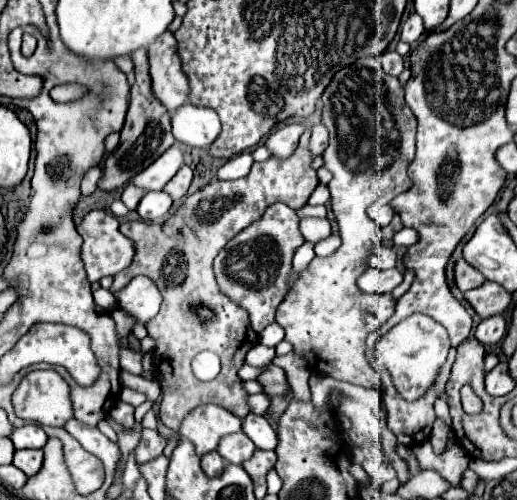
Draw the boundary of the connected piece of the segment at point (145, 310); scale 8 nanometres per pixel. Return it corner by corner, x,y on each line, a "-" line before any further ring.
134,277
126,287
116,291
114,297
118,309
126,311
136,321
132,327
136,339
144,339
148,335
146,323
154,319
162,303
158,287
148,277

